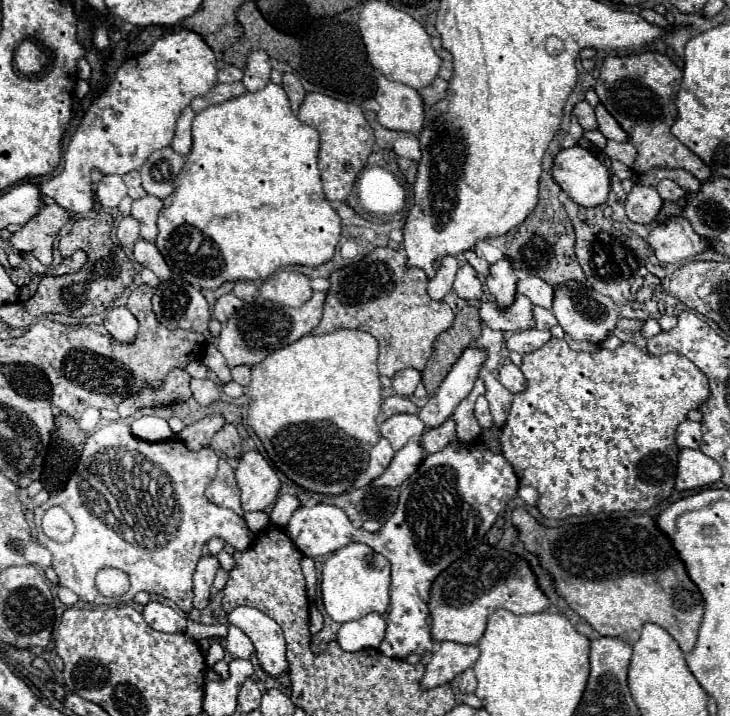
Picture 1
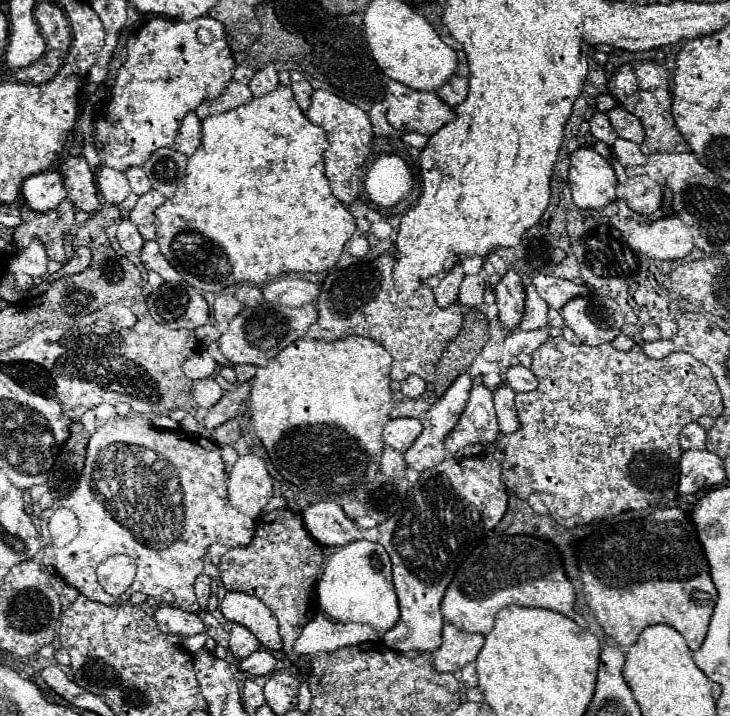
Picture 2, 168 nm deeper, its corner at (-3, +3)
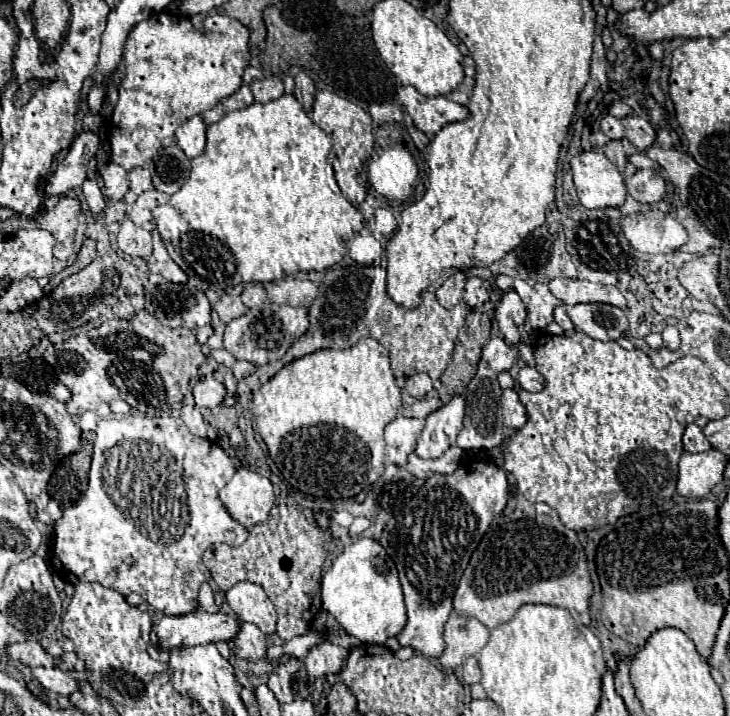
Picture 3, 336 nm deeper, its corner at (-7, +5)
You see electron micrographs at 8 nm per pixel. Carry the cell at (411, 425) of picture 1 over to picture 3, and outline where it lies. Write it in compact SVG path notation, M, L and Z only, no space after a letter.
M397 416L385 426L385 442L387 442L387 458L395 466L405 466L407 456L415 450L415 442L425 426L425 420Z

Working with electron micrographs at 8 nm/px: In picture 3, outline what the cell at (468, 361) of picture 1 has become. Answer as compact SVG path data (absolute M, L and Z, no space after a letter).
M453 396L449 404L427 416L421 438L417 440L415 454L419 458L439 458L449 446L455 444L457 434L463 428L465 398Z

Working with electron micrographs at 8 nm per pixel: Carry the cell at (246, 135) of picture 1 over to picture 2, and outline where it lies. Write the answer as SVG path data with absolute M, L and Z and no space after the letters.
M267 62L261 70L257 70L253 74L253 78L249 82L249 88L251 88L255 98L251 98L247 104L229 108L229 110L225 110L221 114L211 114L211 116L207 116L203 120L201 144L189 156L189 162L187 162L187 176L185 176L185 186L183 186L185 190L179 190L173 198L165 200L165 204L161 204L155 210L155 216L157 216L157 222L155 222L157 224L157 242L159 242L159 248L161 248L163 256L179 272L179 276L185 282L189 282L193 288L197 288L197 290L205 290L205 292L215 292L217 294L219 290L223 290L231 282L247 280L247 282L255 282L257 284L257 282L273 280L281 272L289 272L289 270L293 270L293 272L327 270L327 268L331 268L337 262L337 258L343 252L345 242L353 234L353 218L351 218L351 214L347 212L347 208L339 200L333 198L333 194L329 190L329 182L325 180L325 176L321 172L321 156L323 156L323 150L327 148L327 134L325 134L325 130L321 126L317 126L317 124L311 124L303 116L303 112L299 110L299 106L297 106L289 86L283 86L283 84L279 84L277 88L275 86L277 86L277 70L273 68L273 64Z

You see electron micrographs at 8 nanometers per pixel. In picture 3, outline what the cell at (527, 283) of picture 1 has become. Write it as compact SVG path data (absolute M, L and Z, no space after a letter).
M555 278L549 282L549 290L563 300L565 304L611 304L621 310L627 308L625 296L615 286L593 284L587 280L571 280L571 278Z

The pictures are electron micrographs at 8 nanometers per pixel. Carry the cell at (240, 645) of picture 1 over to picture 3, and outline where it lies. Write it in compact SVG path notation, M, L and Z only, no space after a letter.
M245 622L233 640L233 650L239 658L245 658L249 662L261 660L267 654L267 636L255 624Z

